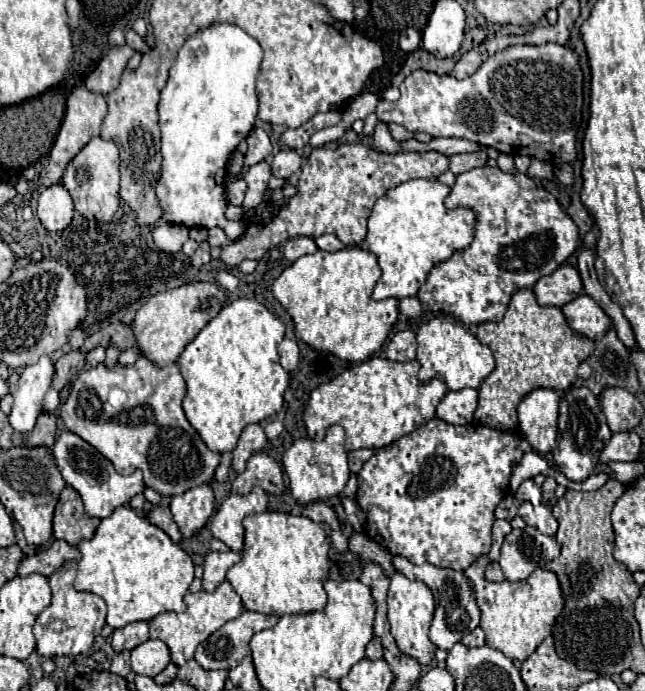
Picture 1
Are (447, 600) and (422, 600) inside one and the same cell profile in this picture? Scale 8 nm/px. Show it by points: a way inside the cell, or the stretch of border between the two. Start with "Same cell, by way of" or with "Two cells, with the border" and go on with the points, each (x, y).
Two cells, with the border (397, 572), (402, 573), (408, 579), (425, 583), (433, 591), (436, 602), (429, 636), (430, 641), (437, 648)

